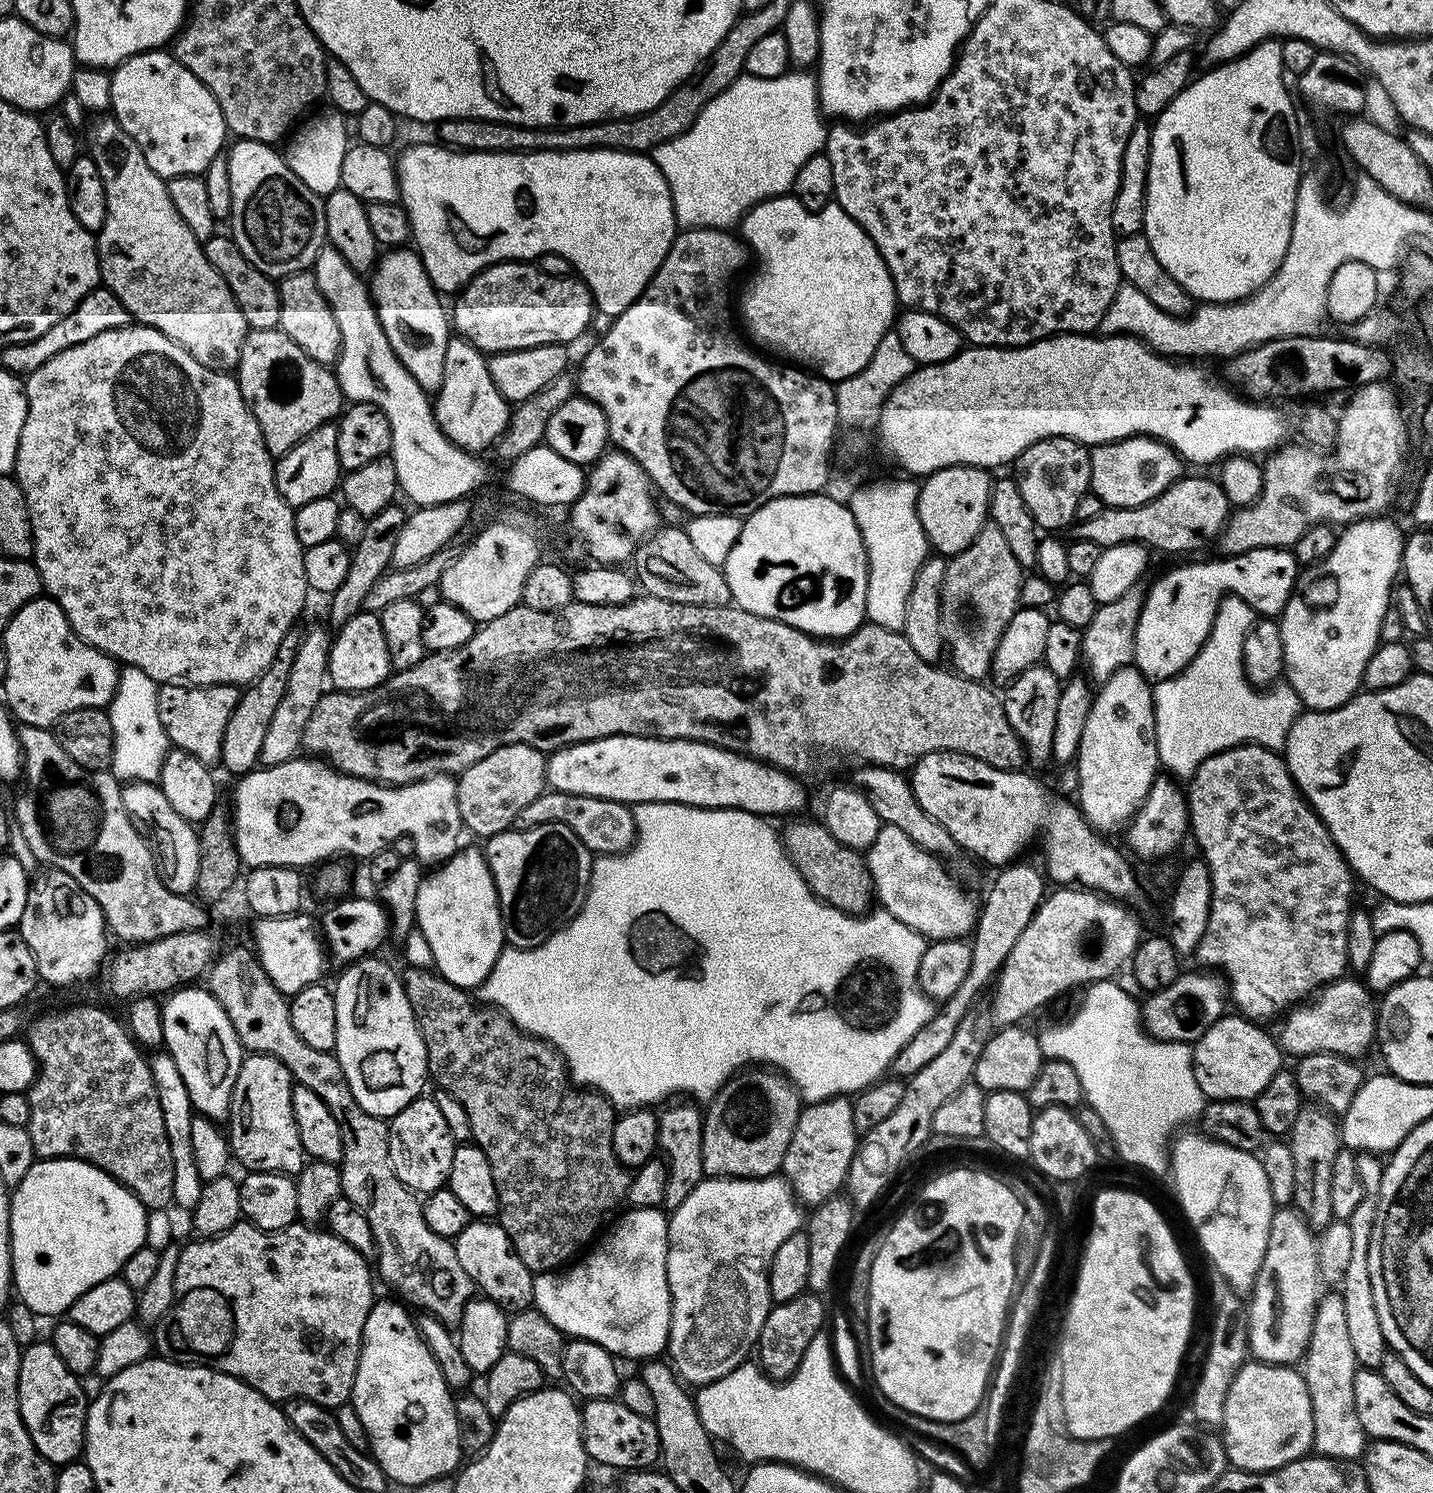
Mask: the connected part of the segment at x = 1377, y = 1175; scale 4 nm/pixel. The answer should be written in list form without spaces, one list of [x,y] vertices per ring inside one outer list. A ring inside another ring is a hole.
[[[1361,1151],[1356,1157],[1356,1165],[1364,1197],[1362,1202],[1358,1202],[1358,1206],[1354,1206],[1354,1214],[1350,1214],[1347,1221],[1351,1229],[1351,1257],[1342,1281],[1340,1297],[1342,1304],[1346,1306],[1346,1327],[1350,1334],[1350,1343],[1354,1346],[1354,1358],[1357,1365],[1361,1368],[1379,1369],[1382,1358],[1390,1349],[1382,1334],[1382,1322],[1378,1322],[1378,1306],[1374,1306],[1374,1286],[1370,1283],[1368,1255],[1370,1254],[1370,1238],[1380,1209],[1380,1191],[1385,1161],[1379,1155]]]

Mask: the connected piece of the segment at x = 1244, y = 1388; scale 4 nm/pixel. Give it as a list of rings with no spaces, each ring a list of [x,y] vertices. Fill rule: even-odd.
[[[1259,1362],[1245,1363],[1238,1370],[1234,1382],[1230,1386],[1230,1394],[1226,1394],[1226,1406],[1224,1407],[1224,1422],[1222,1425],[1222,1439],[1224,1441],[1224,1453],[1228,1455],[1228,1463],[1231,1467],[1241,1468],[1247,1472],[1269,1472],[1275,1468],[1286,1466],[1298,1458],[1309,1455],[1313,1451],[1312,1439],[1314,1438],[1314,1410],[1310,1406],[1310,1390],[1306,1386],[1303,1375],[1295,1367],[1283,1364],[1261,1364]]]

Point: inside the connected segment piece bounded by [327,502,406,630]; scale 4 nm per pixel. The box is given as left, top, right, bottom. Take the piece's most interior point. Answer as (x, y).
(372, 556)

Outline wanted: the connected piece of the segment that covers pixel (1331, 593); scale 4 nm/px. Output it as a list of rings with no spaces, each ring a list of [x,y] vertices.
[[[1365,518],[1347,525],[1337,535],[1335,546],[1297,575],[1295,594],[1278,617],[1282,630],[1284,676],[1305,709],[1328,712],[1331,708],[1342,707],[1357,695],[1364,682],[1366,662],[1370,662],[1370,654],[1374,654],[1376,645],[1381,643],[1379,627],[1402,572],[1406,539],[1406,532],[1394,521],[1384,519],[1388,518]]]

